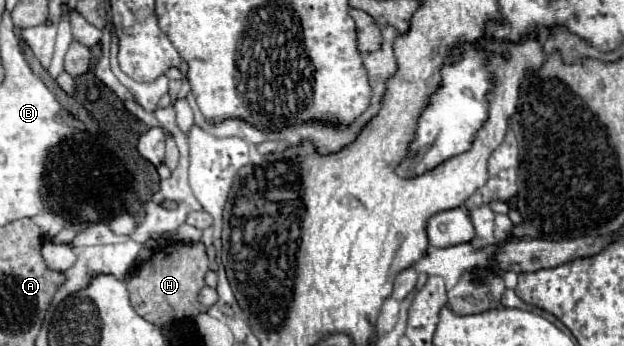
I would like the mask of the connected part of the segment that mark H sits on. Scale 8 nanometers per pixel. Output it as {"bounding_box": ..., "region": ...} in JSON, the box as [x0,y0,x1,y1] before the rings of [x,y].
{"bounding_box":[126,242,208,326],"region":[[[176,242],[158,250],[150,260],[146,260],[126,282],[134,310],[156,326],[166,322],[190,318],[200,314],[198,294],[206,286],[204,276],[208,272],[208,256],[202,242],[184,244]]]}

